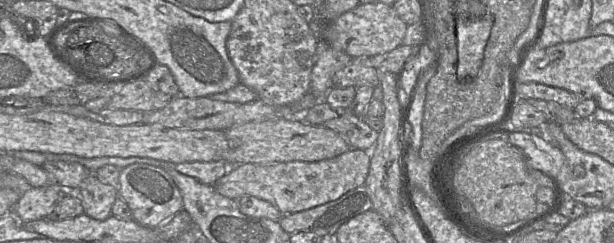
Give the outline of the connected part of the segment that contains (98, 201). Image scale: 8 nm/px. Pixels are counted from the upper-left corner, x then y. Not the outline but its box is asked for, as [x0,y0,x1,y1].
[77,173,118,221]

